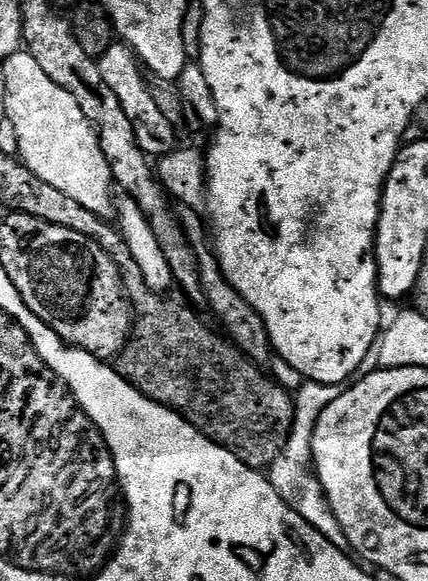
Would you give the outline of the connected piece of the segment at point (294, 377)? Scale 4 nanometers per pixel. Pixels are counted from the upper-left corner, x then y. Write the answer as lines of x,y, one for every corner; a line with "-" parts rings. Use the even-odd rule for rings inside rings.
277,357
271,360
270,371
273,378
283,388
291,393
296,393
294,395
292,433
288,437
280,457
276,457
276,461
268,469
270,484
276,489
276,493
280,493
280,497
284,497
284,501
293,511
300,513
300,517
304,517
304,521
308,521
308,525
312,525
312,529
316,529
321,535
328,537
328,541
338,543
340,539
338,522
334,520
334,515
326,500
326,494
314,468
312,437
316,429
316,421
320,421
320,413
324,413
324,409
328,409
328,405
332,405
332,401
336,401
336,397
342,395
343,388
336,383
306,381
298,370
-
301,386
303,387
300,388
-
298,389
299,391
297,391

